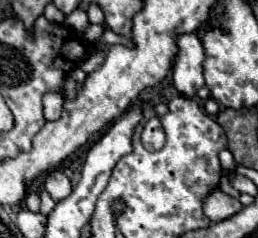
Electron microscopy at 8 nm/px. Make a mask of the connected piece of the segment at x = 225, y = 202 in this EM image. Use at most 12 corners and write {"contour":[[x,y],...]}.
{"contour":[[220,188],[204,202],[204,214],[222,222],[242,210],[242,204]]}

